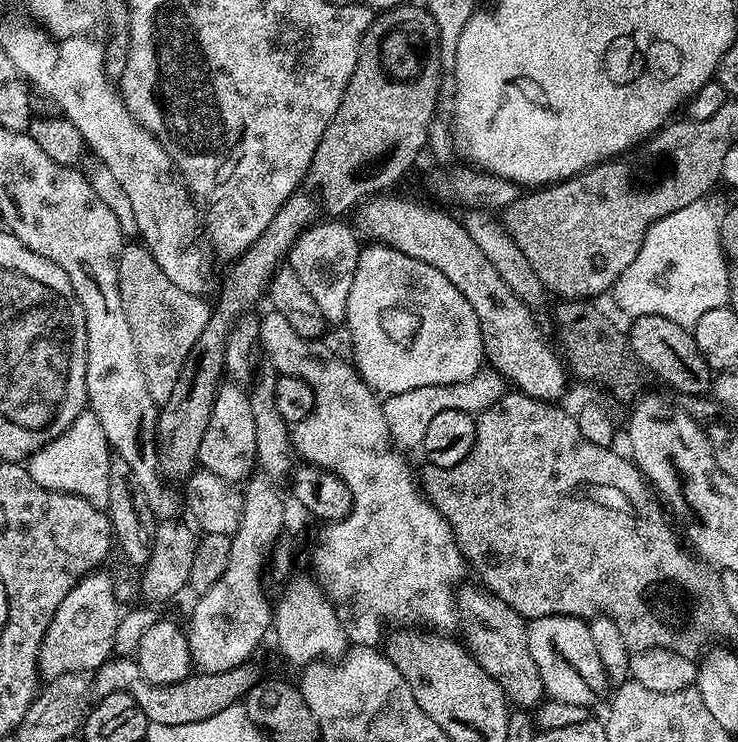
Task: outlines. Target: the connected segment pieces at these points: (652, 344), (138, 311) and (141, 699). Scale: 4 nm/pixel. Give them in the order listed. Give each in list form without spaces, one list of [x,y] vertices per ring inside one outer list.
[[[658,314],[637,316],[631,324],[632,329],[628,328],[626,332],[628,344],[633,354],[652,376],[654,374],[658,379],[665,380],[676,394],[685,396],[704,396],[713,387],[713,369],[708,367],[689,329]]]
[[[140,242],[124,245],[118,262],[118,294],[122,298],[122,310],[126,310],[126,322],[130,322],[130,330],[138,346],[150,398],[162,406],[166,398],[170,398],[170,390],[174,390],[174,382],[180,377],[186,354],[190,354],[190,346],[194,346],[198,334],[202,334],[206,326],[209,305],[207,308],[199,295],[186,293],[170,282]]]
[[[117,655],[96,669],[94,692],[97,697],[108,696],[114,692],[128,693],[130,698],[134,698],[134,702],[138,702],[138,706],[142,706],[149,722],[162,726],[182,726],[190,722],[202,722],[218,714],[218,710],[226,706],[241,703],[262,676],[258,669],[252,667],[251,663],[247,663],[225,672],[189,674],[182,682],[173,684],[151,684],[136,665],[135,659],[127,655]]]

